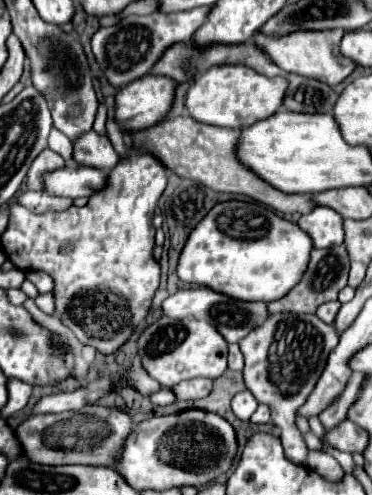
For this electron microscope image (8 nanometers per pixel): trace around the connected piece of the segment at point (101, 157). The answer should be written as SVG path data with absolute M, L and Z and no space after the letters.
M90 130L80 134L72 142L72 160L78 166L92 166L108 172L118 162L118 154L114 152L106 136L100 136L94 130Z

